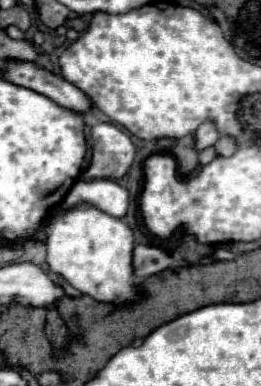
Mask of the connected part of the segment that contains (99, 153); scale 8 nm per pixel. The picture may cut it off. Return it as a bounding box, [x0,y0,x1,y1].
[82,122,136,178]

